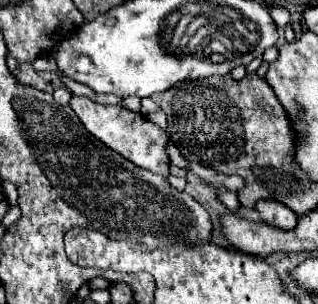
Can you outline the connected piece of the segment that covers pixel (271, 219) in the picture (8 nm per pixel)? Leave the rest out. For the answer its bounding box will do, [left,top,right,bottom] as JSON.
[255,200,297,230]

